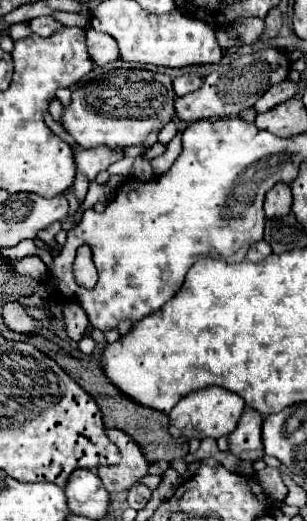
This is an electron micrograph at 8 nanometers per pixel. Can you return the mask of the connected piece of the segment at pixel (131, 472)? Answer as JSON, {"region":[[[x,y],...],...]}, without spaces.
{"region":[[[109,429],[109,439],[119,447],[121,451],[121,463],[115,467],[101,467],[99,477],[109,493],[113,491],[129,491],[141,477],[149,471],[149,461],[145,459],[141,447],[123,431]]]}

